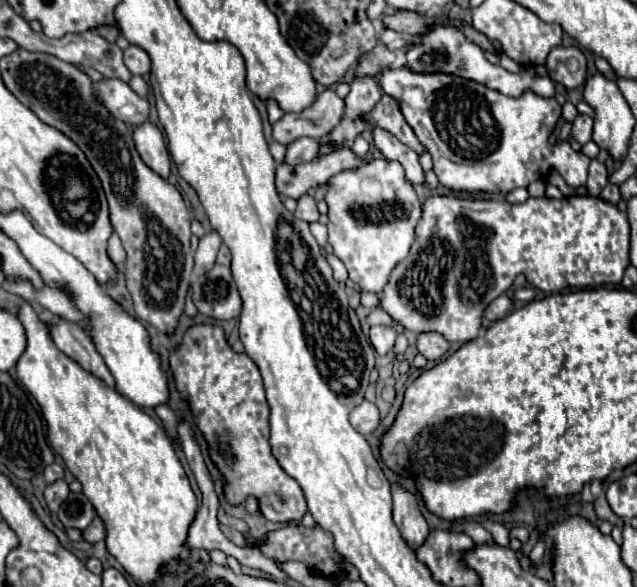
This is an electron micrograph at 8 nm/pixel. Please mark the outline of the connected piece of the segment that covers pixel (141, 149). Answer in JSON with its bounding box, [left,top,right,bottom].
[133,124,171,178]

